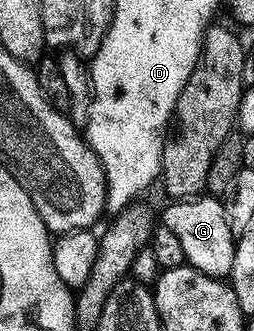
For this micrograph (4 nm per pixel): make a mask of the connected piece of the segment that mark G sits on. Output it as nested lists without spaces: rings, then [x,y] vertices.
[[[208,193],[192,199],[174,199],[166,202],[165,212],[159,219],[164,227],[171,229],[183,245],[188,266],[202,271],[213,279],[224,280],[231,273],[237,248],[235,236],[227,225],[225,203]]]

